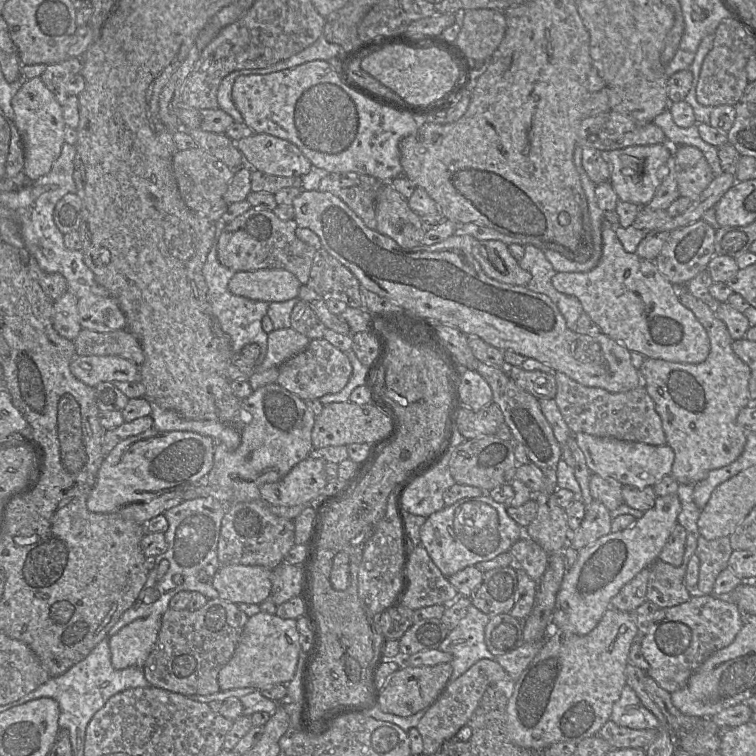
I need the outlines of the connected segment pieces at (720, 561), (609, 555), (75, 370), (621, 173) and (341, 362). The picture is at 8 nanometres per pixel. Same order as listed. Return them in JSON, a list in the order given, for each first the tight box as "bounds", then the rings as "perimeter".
[{"bounds":[695,536,733,594],"perimeter":[[[729,536],[714,540],[698,537],[696,554],[700,559],[699,580],[695,592],[712,594],[715,580],[728,567],[729,558],[733,549]]]},{"bounds":[551,494,682,635],"perimeter":[[[678,494],[657,496],[655,505],[629,528],[610,532],[580,549],[575,563],[566,572],[556,595],[551,628],[577,635],[590,633],[611,606],[612,598],[642,569],[649,568],[675,528],[682,504]]]},{"bounds":[69,355,140,388],"perimeter":[[[75,355],[69,368],[77,379],[93,388],[101,382],[140,381],[140,366],[114,355]]]},{"bounds":[602,144,674,206],"perimeter":[[[668,144],[630,146],[603,151],[602,156],[610,168],[609,182],[619,201],[646,206],[653,198],[661,180],[667,173],[667,162],[673,156],[674,148]]]},{"bounds":[277,339,352,400],"perimeter":[[[313,339],[307,347],[278,367],[277,383],[284,389],[296,394],[302,400],[319,399],[327,394],[341,391],[352,374],[352,365],[345,352],[327,340]]]}]

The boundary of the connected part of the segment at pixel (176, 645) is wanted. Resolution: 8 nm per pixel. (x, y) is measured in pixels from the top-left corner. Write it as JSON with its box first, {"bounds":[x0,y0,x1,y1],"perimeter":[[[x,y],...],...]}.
{"bounds":[143,598,248,696],"perimeter":[[[220,598],[209,599],[195,611],[169,608],[162,615],[157,642],[143,666],[146,680],[153,687],[184,696],[220,692],[218,674],[233,656],[248,618],[237,604]]]}

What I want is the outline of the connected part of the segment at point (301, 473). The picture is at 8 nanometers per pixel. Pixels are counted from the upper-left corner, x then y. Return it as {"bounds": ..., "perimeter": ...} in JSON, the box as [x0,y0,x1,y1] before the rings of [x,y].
{"bounds":[260,458,329,509],"perimeter":[[[322,458],[302,460],[280,481],[263,484],[260,487],[261,499],[267,505],[313,505],[313,509],[317,509],[329,496],[323,496],[328,482],[324,471],[326,463]]]}

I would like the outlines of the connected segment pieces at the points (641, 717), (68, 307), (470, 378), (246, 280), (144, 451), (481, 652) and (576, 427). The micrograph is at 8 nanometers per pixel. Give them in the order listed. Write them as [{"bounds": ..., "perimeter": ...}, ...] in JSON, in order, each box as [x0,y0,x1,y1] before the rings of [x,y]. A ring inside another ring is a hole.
[{"bounds":[610,685,659,730],"perimeter":[[[627,685],[613,704],[610,719],[620,726],[635,730],[657,729],[659,726],[655,715],[641,704],[634,690]]]},{"bounds":[52,291,82,341],"perimeter":[[[66,291],[60,298],[53,302],[52,323],[54,329],[62,337],[74,341],[82,327],[78,317],[78,298]]]},{"bounds":[459,369,493,411],"perimeter":[[[462,369],[459,394],[462,407],[473,411],[478,411],[493,403],[489,384],[474,370]]]},{"bounds":[228,269,301,303],"perimeter":[[[259,269],[236,272],[228,283],[228,289],[237,296],[272,303],[298,298],[301,285],[287,270]]]},{"bounds":[87,428,215,513],"perimeter":[[[154,428],[120,441],[106,456],[97,474],[96,483],[87,498],[87,508],[95,513],[116,512],[132,503],[149,502],[165,493],[185,491],[207,482],[214,462],[215,441],[190,431],[158,432]]]},{"bounds":[440,605,497,681],"perimeter":[[[471,605],[466,616],[440,644],[441,651],[453,656],[450,681],[461,676],[480,659],[496,661],[497,656],[488,650],[484,640],[485,627],[489,619],[490,616]]]},{"bounds":[554,372,666,446],"perimeter":[[[556,372],[554,378],[557,385],[554,400],[571,433],[585,433],[654,446],[666,444],[662,420],[644,386],[611,393],[602,388],[581,385],[561,372]]]}]

